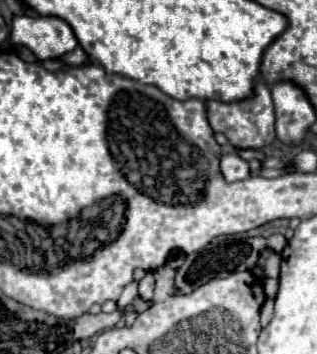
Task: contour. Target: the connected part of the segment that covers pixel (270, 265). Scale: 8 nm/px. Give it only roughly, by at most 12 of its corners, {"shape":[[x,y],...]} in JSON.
{"shape":[[269,253],[265,269],[253,269],[257,277],[279,277],[281,257]]}

